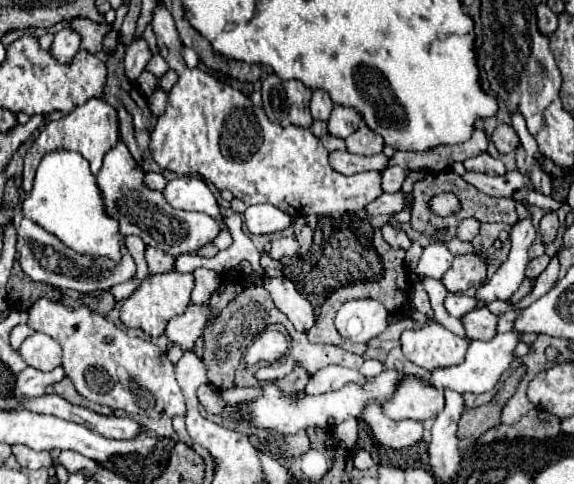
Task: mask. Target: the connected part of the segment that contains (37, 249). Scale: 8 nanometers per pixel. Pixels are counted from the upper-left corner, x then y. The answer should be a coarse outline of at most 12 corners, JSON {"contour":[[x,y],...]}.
{"contour":[[28,218],[18,260],[34,282],[78,292],[110,290],[136,274],[120,262],[70,250]]}

